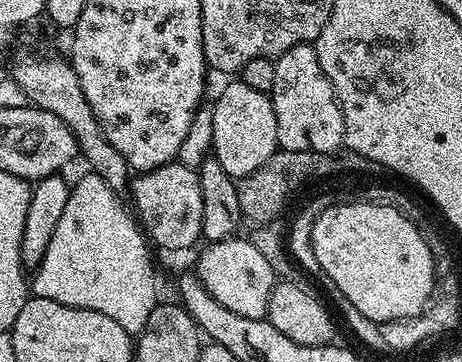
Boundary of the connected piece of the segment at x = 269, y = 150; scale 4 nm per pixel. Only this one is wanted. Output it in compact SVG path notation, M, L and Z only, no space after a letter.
M240 78L234 79L234 84L229 84L217 96L217 101L211 104L213 110L213 147L211 149L212 159L219 162L219 166L223 166L223 170L227 170L227 174L234 178L249 176L255 170L259 170L259 166L263 166L263 162L267 162L267 158L271 158L271 154L279 151L277 143L277 123L275 122L275 110L273 109L272 99L266 93L260 92L252 86L247 86Z

